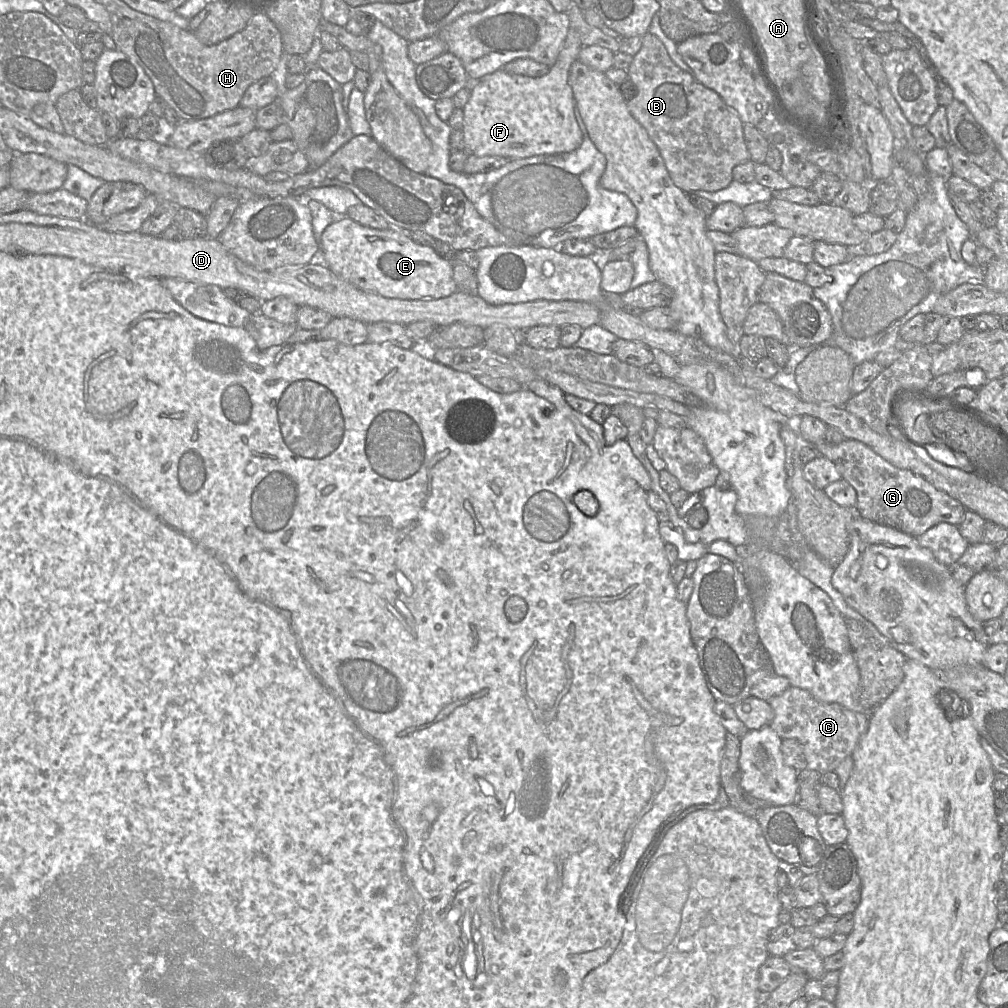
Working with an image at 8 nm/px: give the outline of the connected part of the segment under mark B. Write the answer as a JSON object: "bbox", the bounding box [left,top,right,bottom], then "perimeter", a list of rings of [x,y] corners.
{"bbox":[627,32,750,193],"perimeter":[[[650,32],[642,36],[641,49],[627,72],[637,87],[637,95],[627,102],[628,110],[657,146],[673,183],[688,193],[728,187],[734,167],[750,160],[739,116],[715,91],[681,70]]]}

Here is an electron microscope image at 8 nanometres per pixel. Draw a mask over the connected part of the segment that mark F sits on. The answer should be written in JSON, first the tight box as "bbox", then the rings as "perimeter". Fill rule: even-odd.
{"bbox":[462,27,614,160],"perimeter":[[[569,27],[567,36],[562,44],[557,60],[546,75],[539,78],[532,78],[518,74],[510,74],[504,71],[503,69],[499,69],[491,74],[485,75],[479,81],[471,81],[470,98],[467,104],[462,109],[464,114],[463,133],[466,144],[466,150],[469,152],[469,154],[474,154],[476,156],[501,156],[509,160],[513,160],[513,159],[528,158],[537,155],[551,155],[557,153],[571,152],[578,149],[583,142],[583,134],[574,114],[574,96],[572,87],[569,84],[570,68],[573,62],[578,59],[584,65],[605,73],[608,69],[613,67],[613,58],[614,58],[614,53],[607,48],[597,45],[582,47],[582,42],[578,32],[575,31],[573,28]]]}

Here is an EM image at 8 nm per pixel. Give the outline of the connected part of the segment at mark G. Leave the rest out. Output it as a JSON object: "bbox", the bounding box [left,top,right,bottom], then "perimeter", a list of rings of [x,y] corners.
{"bbox":[813,439,967,537],"perimeter":[[[844,439],[841,443],[832,445],[824,440],[813,446],[819,455],[835,464],[842,479],[855,489],[858,516],[893,527],[913,537],[922,535],[941,522],[956,526],[962,522],[967,509],[959,501],[910,470],[895,467],[864,443]]]}

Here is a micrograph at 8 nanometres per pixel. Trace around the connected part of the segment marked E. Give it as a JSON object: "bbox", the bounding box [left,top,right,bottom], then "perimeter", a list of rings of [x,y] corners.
{"bbox":[321,217,457,300],"perimeter":[[[346,217],[325,228],[321,244],[325,266],[365,292],[388,298],[435,300],[457,291],[452,263],[441,258],[432,247],[415,243],[394,227],[372,229]]]}

